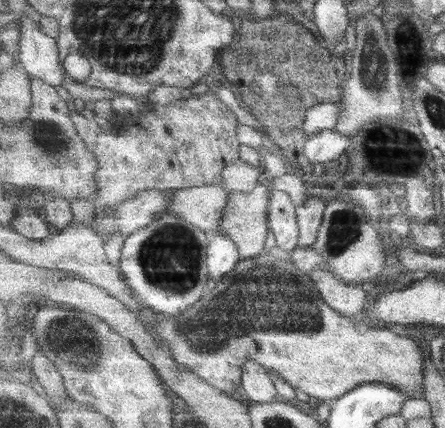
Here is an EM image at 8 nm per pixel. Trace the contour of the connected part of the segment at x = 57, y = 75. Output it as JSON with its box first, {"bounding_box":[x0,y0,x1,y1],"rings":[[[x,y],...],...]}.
{"bounding_box":[16,16,68,86],"rings":[[[25,16],[20,21],[21,40],[16,55],[33,78],[43,79],[48,84],[61,86],[68,81],[60,61],[57,38],[52,38],[38,29],[32,18]]]}

